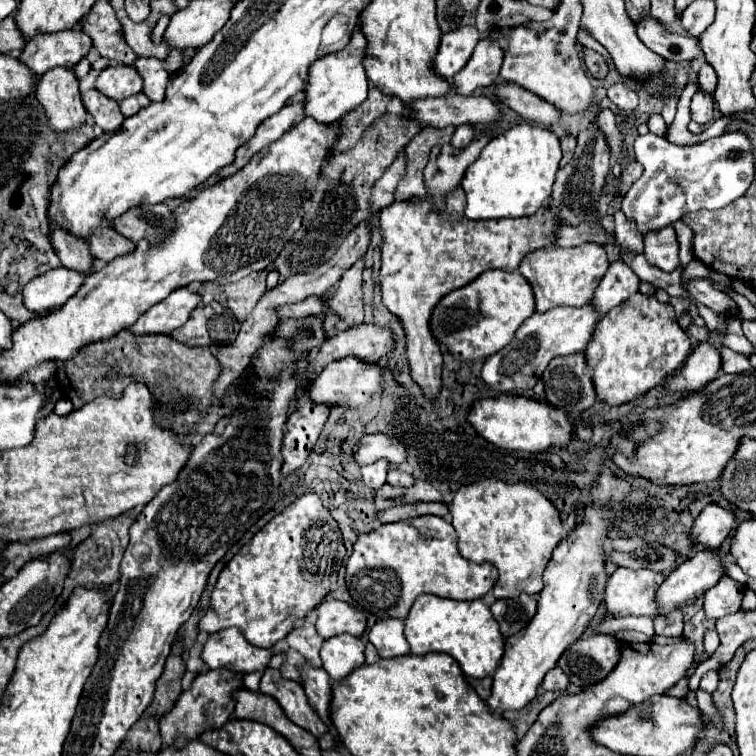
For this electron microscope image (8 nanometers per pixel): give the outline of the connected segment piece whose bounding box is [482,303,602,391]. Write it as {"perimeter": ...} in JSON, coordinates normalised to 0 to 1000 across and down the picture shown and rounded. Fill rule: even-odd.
{"perimeter":[[[780,401],[770,406],[733,406],[722,414],[706,414],[690,433],[683,438],[683,446],[672,459],[646,472],[638,485],[638,501],[656,517],[683,517],[683,515],[704,515],[722,488],[725,478],[735,470],[754,470],[775,462],[786,433],[791,433],[796,417],[786,417]]]}

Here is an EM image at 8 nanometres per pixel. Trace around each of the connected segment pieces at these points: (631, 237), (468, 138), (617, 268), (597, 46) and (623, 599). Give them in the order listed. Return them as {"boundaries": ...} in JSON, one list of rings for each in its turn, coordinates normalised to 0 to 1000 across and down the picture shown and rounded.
{"boundaries":[[[[820,276],[812,282],[812,308],[815,308],[815,319],[825,329],[841,332],[841,335],[852,329],[849,311],[839,311],[839,295],[828,295],[828,284],[823,284]]],[[[606,165],[595,189],[598,189],[598,192],[603,192],[603,194],[608,194],[608,192],[619,192],[619,189],[624,189],[627,179],[630,179],[627,165]]],[[[817,343],[804,353],[802,364],[796,366],[796,372],[786,388],[783,403],[794,414],[802,414],[810,406],[815,406],[817,401],[828,398],[844,382],[847,382],[847,366],[825,345]]],[[[766,40],[763,45],[763,53],[772,61],[782,63],[791,70],[794,70],[800,79],[803,79],[807,73],[800,62],[798,62],[791,54],[782,49],[775,41]]],[[[817,750],[802,774],[799,798],[812,816],[857,813],[870,816],[868,782],[876,774],[876,758],[860,753]]]]}

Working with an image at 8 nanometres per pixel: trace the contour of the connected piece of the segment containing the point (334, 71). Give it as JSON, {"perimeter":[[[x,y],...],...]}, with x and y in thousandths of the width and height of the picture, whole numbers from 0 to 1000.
{"perimeter":[[[471,38],[466,44],[466,52],[463,52],[458,65],[421,78],[410,89],[407,112],[402,118],[402,123],[405,123],[405,152],[415,155],[421,163],[444,163],[447,157],[452,157],[452,152],[458,152],[460,147],[474,142],[487,126],[487,104],[484,104],[484,94],[481,94],[481,75],[484,75],[484,49],[479,46],[476,38]]]}

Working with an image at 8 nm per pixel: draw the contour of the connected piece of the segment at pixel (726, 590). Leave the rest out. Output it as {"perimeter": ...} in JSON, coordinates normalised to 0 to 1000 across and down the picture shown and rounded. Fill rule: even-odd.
{"perimeter":[[[966,763],[952,766],[931,787],[934,819],[950,819],[950,816],[974,811],[979,806],[981,787],[984,787],[984,776],[976,769],[966,766]]]}

